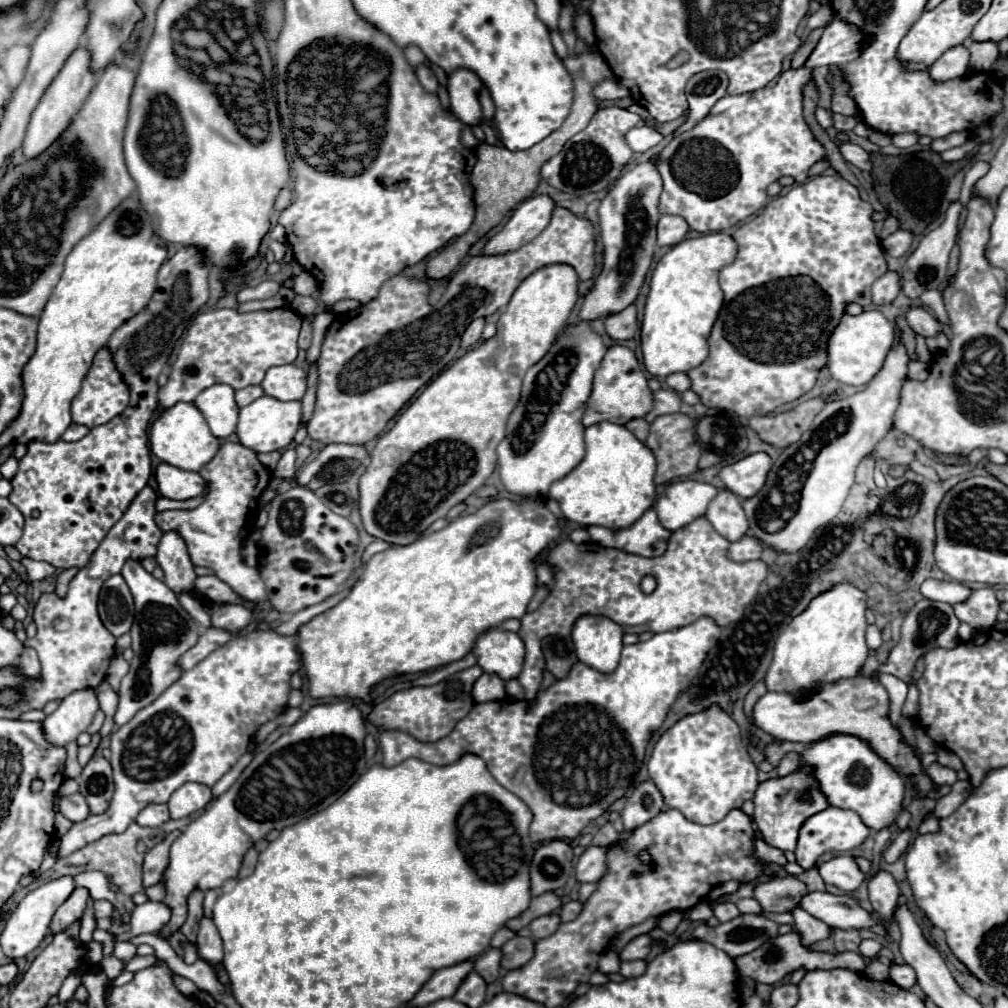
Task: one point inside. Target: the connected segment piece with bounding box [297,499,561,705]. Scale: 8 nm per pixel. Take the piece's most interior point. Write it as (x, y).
(415, 608)

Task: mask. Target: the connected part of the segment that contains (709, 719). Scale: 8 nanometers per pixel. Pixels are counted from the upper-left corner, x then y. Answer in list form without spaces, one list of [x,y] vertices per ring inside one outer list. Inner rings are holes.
[[[719,705],[685,715],[667,729],[657,741],[647,767],[649,779],[657,785],[665,803],[701,825],[717,823],[731,809],[753,799],[759,785],[757,767],[741,737],[741,729]]]

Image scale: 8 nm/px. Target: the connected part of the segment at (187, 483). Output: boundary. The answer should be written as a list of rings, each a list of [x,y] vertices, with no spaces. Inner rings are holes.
[[[159,463],[155,471],[155,479],[159,485],[159,495],[175,501],[185,501],[199,497],[205,489],[205,481],[199,473],[181,471],[169,463]]]

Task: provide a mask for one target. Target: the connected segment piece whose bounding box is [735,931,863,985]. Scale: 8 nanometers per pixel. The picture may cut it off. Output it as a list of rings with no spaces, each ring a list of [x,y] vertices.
[[[791,931],[787,935],[779,935],[775,939],[769,939],[769,943],[763,943],[757,951],[749,955],[741,955],[735,959],[737,971],[741,977],[751,977],[755,983],[765,983],[765,985],[775,985],[779,983],[785,975],[799,971],[799,969],[851,969],[861,973],[863,971],[863,957],[859,953],[843,951],[843,953],[823,953],[823,951],[813,951],[811,947],[805,947],[801,943],[801,935],[797,931]]]

